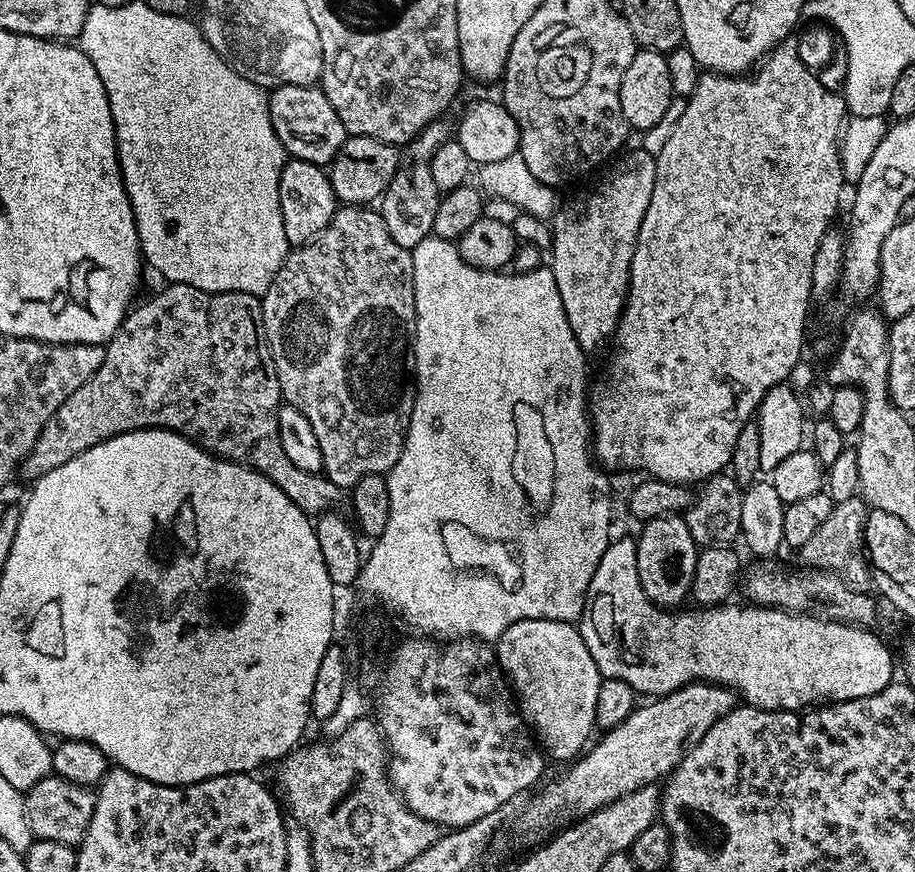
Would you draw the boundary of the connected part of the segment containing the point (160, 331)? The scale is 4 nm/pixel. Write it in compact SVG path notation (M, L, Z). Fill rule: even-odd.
M169 283L164 287L168 288L150 297L141 308L133 307L129 311L116 335L107 341L102 366L46 422L23 457L26 475L42 477L78 454L134 430L167 428L184 436L188 432L222 432L230 424L230 436L236 436L236 448L226 448L226 452L255 464L257 472L275 482L276 472L280 472L276 460L290 458L282 450L279 436L280 383L264 380L256 372L254 348L268 348L261 297L245 292L207 292L185 284Z

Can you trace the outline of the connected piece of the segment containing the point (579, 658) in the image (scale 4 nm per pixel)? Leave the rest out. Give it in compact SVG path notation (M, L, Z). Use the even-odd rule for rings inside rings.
M516 620L495 641L494 651L505 677L510 681L520 714L541 749L556 760L566 759L571 752L579 753L589 743L588 735L594 732L595 702L602 681L594 658L590 658L590 650L586 650L586 642L580 637L579 627L566 620Z

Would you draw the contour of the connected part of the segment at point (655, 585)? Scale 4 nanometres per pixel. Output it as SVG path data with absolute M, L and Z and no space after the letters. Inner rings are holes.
M665 514L643 521L644 529L640 540L634 544L634 563L642 590L650 599L662 606L680 606L691 593L692 582L696 574L698 545L688 528L688 523L680 514Z

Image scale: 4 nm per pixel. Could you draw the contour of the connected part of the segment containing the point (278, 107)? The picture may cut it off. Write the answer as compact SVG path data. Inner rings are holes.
M319 87L271 89L268 109L270 122L289 157L321 166L331 165L336 159L346 133L334 106L330 106L326 94Z

